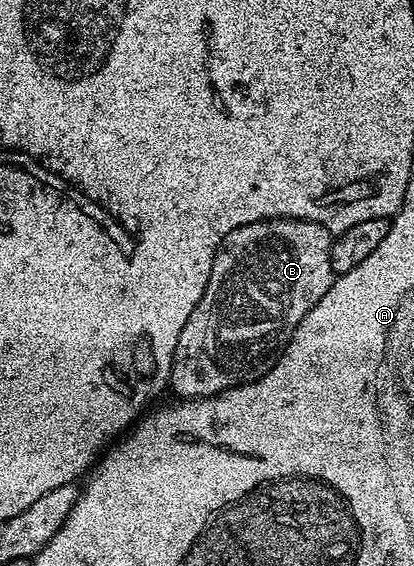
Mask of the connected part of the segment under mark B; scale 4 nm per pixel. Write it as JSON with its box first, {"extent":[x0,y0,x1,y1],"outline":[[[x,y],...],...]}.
{"extent":[168,220,335,400],"outline":[[[260,220],[247,226],[239,226],[239,230],[227,234],[224,245],[218,248],[213,259],[207,290],[203,298],[199,298],[199,306],[191,310],[191,318],[187,318],[187,326],[183,326],[183,334],[179,334],[179,342],[175,346],[175,358],[168,383],[171,392],[173,388],[174,394],[177,395],[174,397],[181,400],[201,400],[204,396],[217,396],[221,392],[237,388],[240,384],[250,384],[253,380],[266,376],[289,344],[297,323],[307,314],[307,310],[311,310],[311,306],[315,306],[315,302],[319,302],[319,298],[323,298],[323,294],[327,294],[327,290],[331,290],[335,279],[335,273],[331,270],[333,238],[334,233],[310,220]]]}

